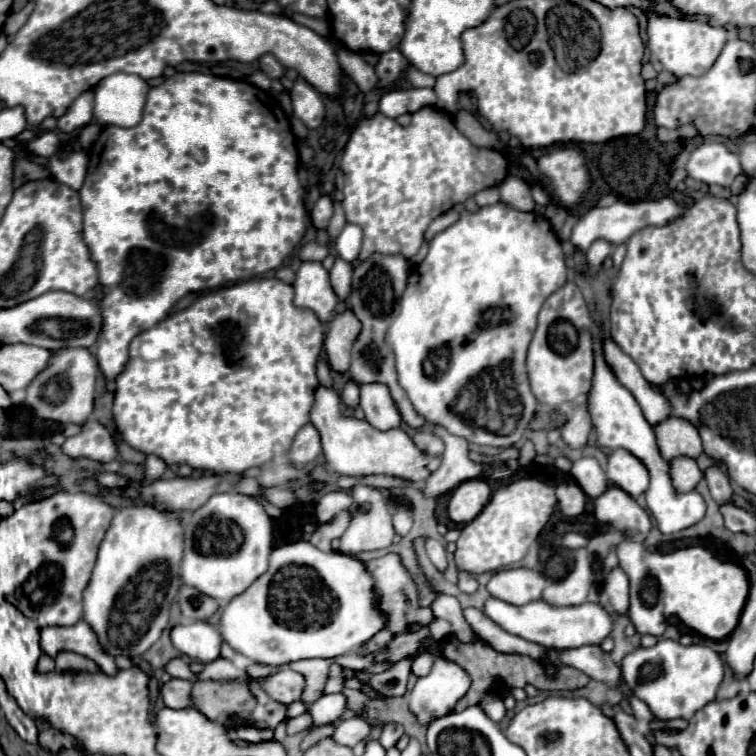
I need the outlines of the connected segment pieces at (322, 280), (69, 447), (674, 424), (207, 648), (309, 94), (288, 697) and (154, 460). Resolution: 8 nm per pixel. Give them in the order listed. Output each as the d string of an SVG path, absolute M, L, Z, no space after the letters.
M305 261L299 267L293 289L295 305L313 309L323 323L329 323L335 317L337 295L331 289L327 269L319 261Z
M99 421L85 423L85 427L79 435L69 437L63 443L63 449L73 459L87 457L87 459L97 461L97 463L113 461L117 457L117 445L115 445L113 437Z
M667 419L659 425L653 425L653 431L659 453L663 453L663 459L667 461L681 455L697 459L703 453L699 431L685 419Z
M203 621L177 625L171 631L171 641L175 649L199 663L215 661L219 657L219 647L223 643L219 631Z
M303 79L295 81L291 89L291 99L293 99L295 117L301 119L307 129L315 129L321 125L325 117L325 105L319 93L309 83L305 83Z
M281 669L269 677L259 679L259 683L271 701L289 705L289 703L301 699L305 679L303 679L303 675L299 675L291 669Z
M149 455L149 457L147 457L145 477L143 477L141 481L143 481L143 483L151 483L151 481L155 481L155 479L163 477L165 469L167 469L167 463L165 463L161 457L157 457L157 455Z

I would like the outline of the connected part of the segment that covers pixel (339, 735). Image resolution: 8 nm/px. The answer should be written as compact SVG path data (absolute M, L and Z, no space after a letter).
M359 717L353 719L343 719L337 727L335 733L331 735L333 741L337 741L339 745L345 747L355 747L359 741L363 741L369 735L369 723L365 723Z

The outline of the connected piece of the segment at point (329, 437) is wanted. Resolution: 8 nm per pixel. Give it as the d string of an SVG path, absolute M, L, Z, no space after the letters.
M319 387L315 391L315 405L311 409L311 423L319 431L321 437L321 453L325 457L323 465L329 473L339 475L399 475L411 481L427 479L431 473L427 471L429 455L419 451L415 443L403 429L379 431L367 425L365 419L345 417L337 409L337 393L333 389Z

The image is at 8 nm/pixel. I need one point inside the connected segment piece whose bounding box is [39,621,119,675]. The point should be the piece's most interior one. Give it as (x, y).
(79, 638)

